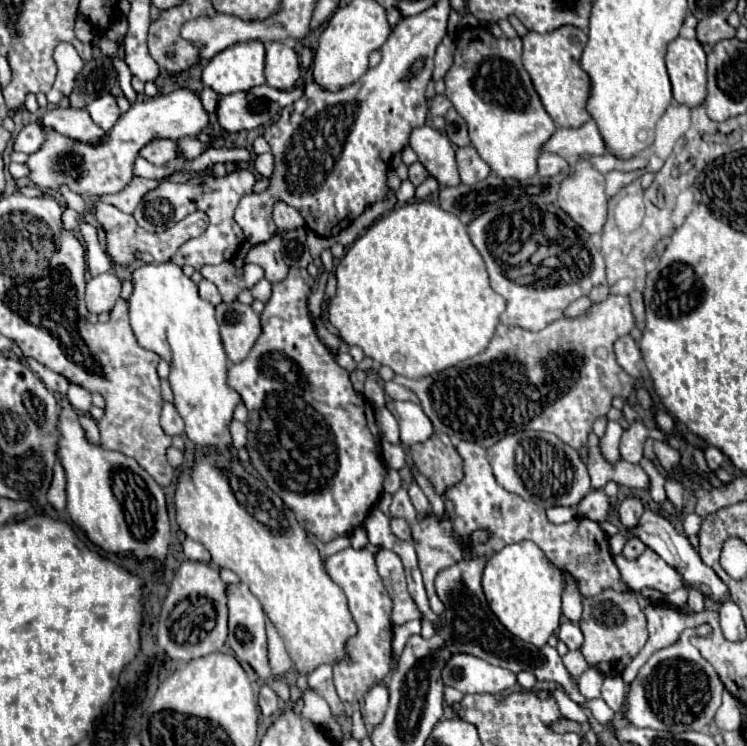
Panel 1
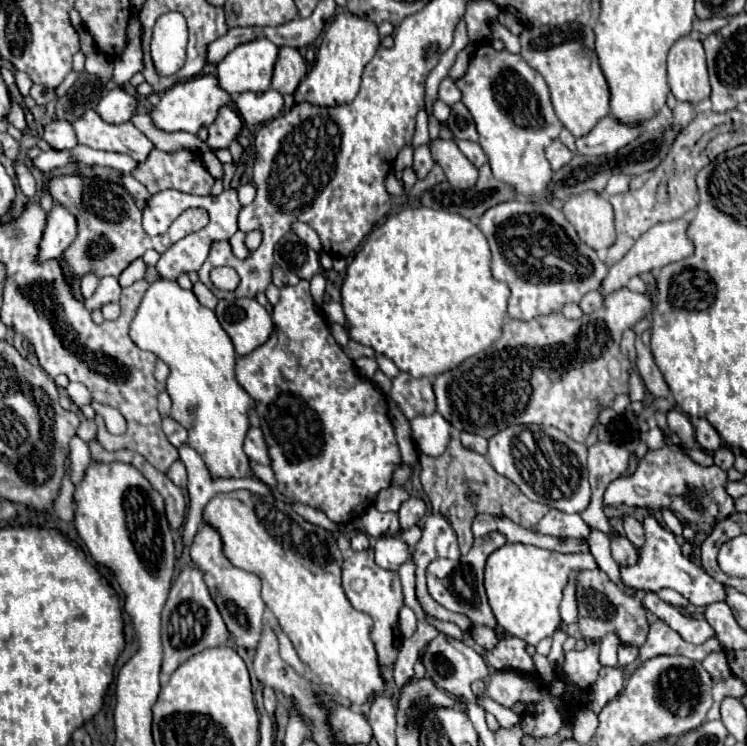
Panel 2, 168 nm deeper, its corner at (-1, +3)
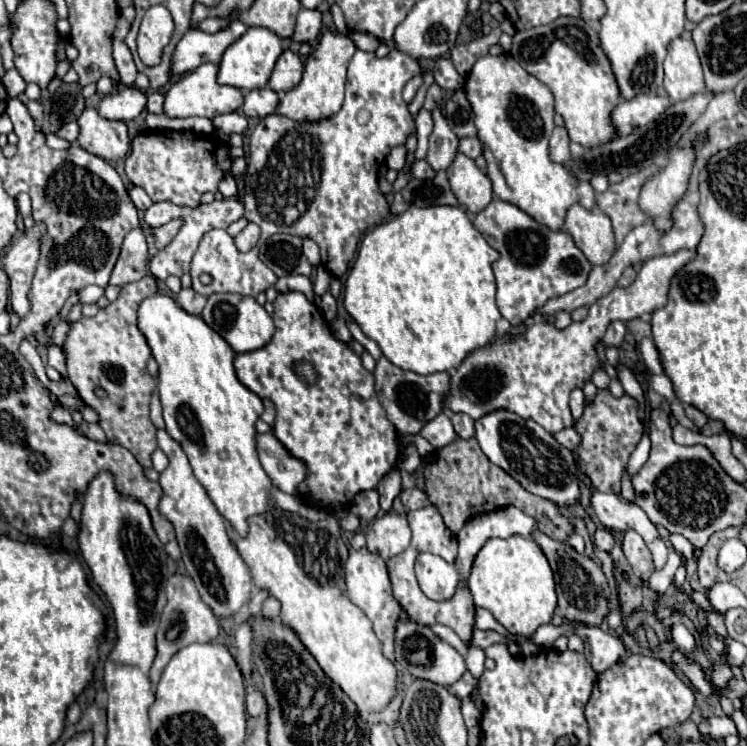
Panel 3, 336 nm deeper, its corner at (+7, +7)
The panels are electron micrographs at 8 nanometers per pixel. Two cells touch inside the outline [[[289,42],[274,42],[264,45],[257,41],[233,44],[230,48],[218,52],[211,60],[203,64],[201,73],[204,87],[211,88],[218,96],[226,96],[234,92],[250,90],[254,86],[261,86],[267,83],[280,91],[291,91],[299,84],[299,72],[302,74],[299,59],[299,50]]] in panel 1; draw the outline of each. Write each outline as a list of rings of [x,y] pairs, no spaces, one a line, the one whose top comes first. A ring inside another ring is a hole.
[[[251,41],[233,44],[203,64],[200,80],[202,80],[204,87],[211,88],[218,96],[247,91],[254,86],[261,86],[266,83],[264,61],[265,47],[263,43]]]
[[[274,42],[264,45],[264,73],[266,83],[280,91],[291,91],[299,84],[299,72],[302,74],[299,50],[289,42]]]

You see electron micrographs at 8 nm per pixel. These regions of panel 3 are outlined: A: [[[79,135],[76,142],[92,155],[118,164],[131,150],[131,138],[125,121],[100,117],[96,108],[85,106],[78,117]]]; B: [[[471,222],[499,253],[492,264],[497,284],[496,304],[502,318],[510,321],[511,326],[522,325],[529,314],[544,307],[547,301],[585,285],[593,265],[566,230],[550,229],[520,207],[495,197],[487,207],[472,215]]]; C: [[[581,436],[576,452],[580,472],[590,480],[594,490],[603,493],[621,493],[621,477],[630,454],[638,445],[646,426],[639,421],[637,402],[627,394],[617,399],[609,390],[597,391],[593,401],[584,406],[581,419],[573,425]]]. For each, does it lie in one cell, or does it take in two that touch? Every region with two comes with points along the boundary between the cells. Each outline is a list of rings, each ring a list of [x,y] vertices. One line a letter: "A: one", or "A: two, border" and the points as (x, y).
A: one
B: one
C: one

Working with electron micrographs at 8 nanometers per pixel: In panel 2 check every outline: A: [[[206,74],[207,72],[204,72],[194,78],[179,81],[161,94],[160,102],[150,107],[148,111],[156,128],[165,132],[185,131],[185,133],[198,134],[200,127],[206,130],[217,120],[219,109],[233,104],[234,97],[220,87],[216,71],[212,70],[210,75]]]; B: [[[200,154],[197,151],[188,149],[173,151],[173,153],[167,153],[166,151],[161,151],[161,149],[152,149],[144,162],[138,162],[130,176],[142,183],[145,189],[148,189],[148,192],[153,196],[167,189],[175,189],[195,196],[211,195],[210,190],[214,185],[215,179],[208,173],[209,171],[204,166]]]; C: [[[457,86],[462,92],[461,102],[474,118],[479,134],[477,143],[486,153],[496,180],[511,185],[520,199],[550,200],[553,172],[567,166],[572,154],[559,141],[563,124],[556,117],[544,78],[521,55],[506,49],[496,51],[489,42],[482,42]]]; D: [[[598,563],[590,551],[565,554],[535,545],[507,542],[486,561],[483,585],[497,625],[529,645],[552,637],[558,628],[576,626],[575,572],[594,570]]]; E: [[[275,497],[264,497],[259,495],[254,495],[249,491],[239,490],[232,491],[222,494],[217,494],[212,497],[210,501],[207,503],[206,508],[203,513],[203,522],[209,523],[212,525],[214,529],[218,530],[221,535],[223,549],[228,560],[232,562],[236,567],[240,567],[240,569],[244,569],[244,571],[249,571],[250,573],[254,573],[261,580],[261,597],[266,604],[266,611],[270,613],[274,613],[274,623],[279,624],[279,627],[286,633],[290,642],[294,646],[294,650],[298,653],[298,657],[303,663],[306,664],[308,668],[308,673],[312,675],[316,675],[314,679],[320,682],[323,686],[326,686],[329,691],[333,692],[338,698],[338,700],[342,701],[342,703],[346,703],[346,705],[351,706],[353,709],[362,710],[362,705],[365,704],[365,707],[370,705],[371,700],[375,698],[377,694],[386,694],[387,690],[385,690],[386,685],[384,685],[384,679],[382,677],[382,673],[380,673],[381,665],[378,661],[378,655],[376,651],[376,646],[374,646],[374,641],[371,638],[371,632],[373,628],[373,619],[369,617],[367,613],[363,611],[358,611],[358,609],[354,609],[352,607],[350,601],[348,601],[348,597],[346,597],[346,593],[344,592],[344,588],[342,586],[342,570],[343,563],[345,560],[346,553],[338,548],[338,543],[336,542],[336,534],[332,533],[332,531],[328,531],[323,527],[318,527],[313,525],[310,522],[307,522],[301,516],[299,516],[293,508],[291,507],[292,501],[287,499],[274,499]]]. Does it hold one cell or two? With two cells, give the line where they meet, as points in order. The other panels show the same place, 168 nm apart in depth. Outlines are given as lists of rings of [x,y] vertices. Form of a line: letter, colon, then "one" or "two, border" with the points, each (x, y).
A: one
B: one
C: two, border (558, 138), (544, 151), (545, 157), (553, 171)
D: two, border (573, 575), (568, 578), (562, 590), (562, 597), (558, 606), (562, 625)
E: one

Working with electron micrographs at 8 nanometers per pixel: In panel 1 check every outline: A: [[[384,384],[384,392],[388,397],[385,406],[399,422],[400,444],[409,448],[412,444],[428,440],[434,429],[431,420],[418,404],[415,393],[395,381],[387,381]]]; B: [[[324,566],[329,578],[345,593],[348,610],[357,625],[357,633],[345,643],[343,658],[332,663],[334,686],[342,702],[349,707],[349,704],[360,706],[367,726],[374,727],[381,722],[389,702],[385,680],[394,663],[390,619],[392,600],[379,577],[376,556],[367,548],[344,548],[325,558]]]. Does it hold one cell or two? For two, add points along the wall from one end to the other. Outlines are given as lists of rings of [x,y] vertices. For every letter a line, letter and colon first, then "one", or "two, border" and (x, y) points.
A: two, border (388, 399), (409, 400), (417, 403)
B: two, border (384, 682), (375, 683), (363, 696), (360, 706)

